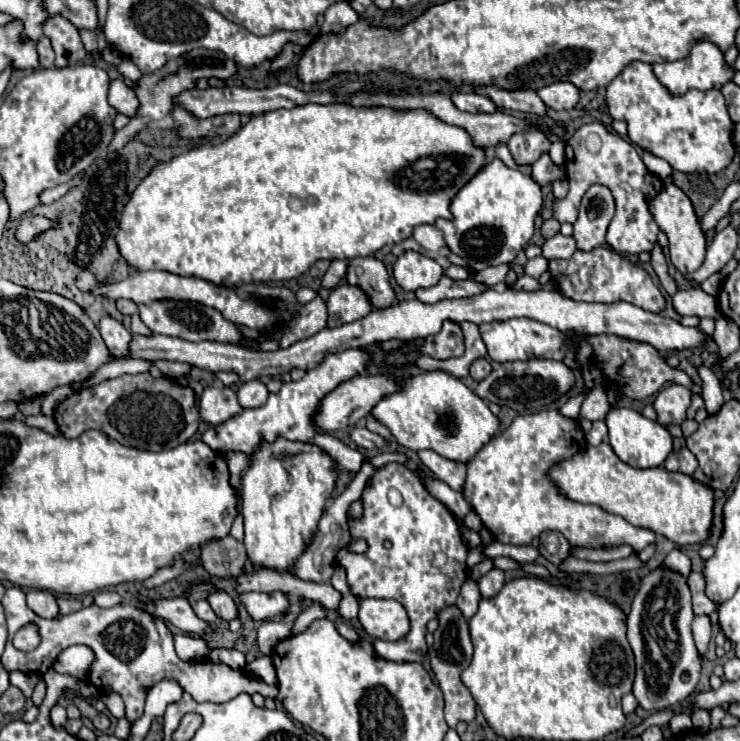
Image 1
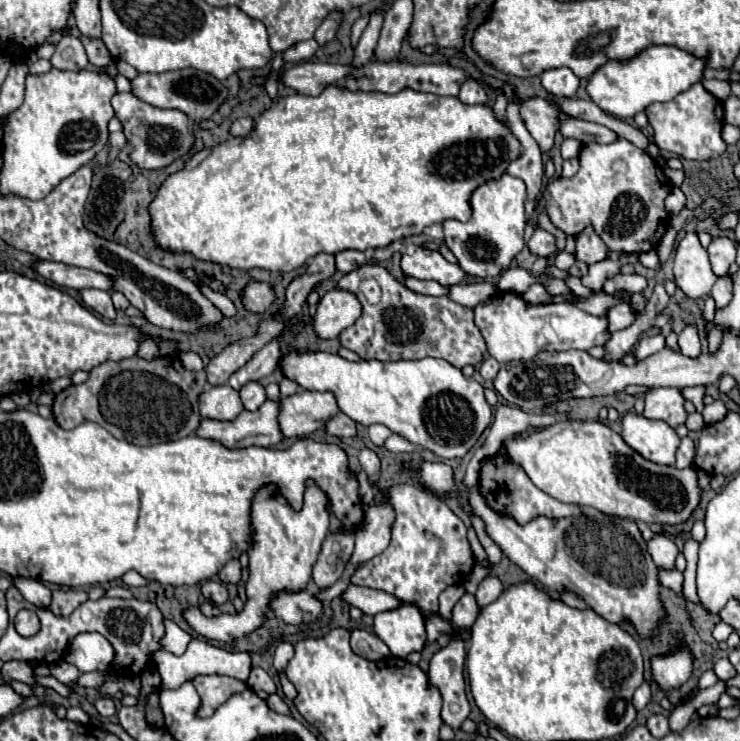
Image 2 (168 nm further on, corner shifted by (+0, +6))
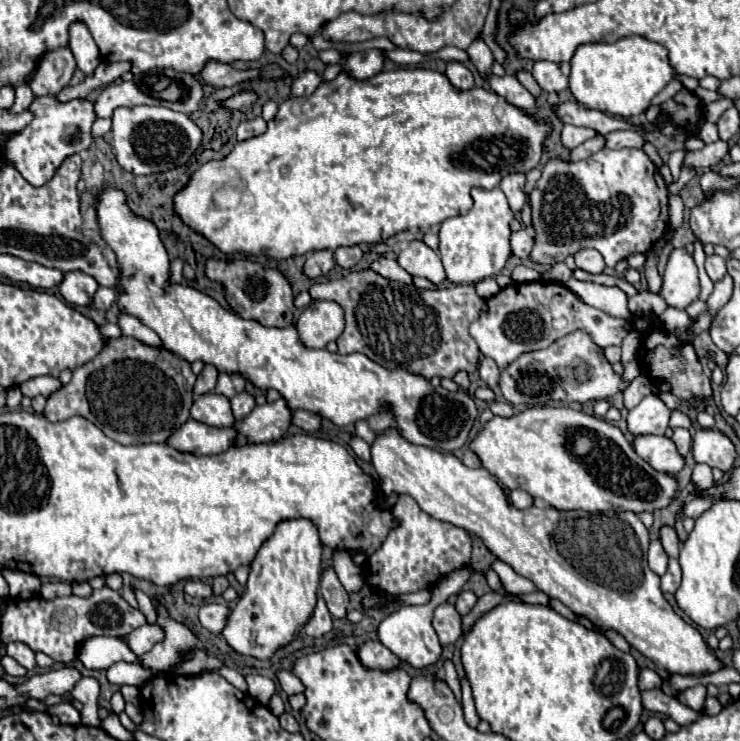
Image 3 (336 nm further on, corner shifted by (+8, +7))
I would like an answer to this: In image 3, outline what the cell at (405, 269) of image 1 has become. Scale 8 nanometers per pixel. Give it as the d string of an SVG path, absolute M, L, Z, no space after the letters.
M412 241L408 243L400 253L398 253L398 265L406 269L410 275L426 277L432 283L442 283L446 279L442 259L436 251L426 247L422 241Z

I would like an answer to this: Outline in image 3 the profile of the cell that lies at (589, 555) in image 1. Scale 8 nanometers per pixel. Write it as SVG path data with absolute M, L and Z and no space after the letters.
M692 499L684 509L682 509L682 517L692 517L692 519L698 519L706 509L710 507L710 501L708 499Z

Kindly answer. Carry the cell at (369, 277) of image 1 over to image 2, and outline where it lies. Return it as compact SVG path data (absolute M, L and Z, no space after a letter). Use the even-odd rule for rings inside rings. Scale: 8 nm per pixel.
M364 264L358 270L344 274L336 288L356 294L362 304L362 316L354 326L340 334L340 344L360 358L370 360L420 360L420 358L442 358L456 368L478 366L486 356L486 342L474 324L474 310L452 302L448 296L424 296L408 290L382 266ZM374 278L380 284L380 302L370 306L360 292L360 282Z

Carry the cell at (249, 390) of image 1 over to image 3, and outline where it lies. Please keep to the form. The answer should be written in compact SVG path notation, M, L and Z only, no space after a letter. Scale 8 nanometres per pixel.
M242 391L242 393L234 395L234 397L230 399L230 403L232 403L234 417L236 417L238 421L240 421L240 419L244 419L246 415L250 415L250 411L256 407L256 403L254 403L254 397L252 397L250 393L246 393L246 391Z

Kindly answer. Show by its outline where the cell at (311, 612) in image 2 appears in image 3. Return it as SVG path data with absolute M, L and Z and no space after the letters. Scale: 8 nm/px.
M318 595L318 603L314 607L314 613L310 615L308 623L302 627L306 635L310 637L322 637L324 633L328 633L332 629L332 617L324 605L324 599Z

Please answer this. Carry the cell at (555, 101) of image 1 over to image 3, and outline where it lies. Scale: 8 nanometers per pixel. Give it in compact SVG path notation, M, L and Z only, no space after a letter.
M536 61L532 69L534 79L544 91L564 91L568 87L570 63L552 63L552 61Z

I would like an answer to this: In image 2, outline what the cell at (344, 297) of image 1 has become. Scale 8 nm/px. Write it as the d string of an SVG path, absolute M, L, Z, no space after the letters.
M330 290L316 308L312 318L312 328L316 336L324 340L338 338L340 332L352 326L362 314L362 306L352 292L346 290Z

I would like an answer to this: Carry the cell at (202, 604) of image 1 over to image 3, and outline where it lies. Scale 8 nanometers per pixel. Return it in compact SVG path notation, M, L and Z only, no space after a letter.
M206 603L200 607L200 613L198 613L198 619L200 619L200 625L212 633L220 633L220 629L224 629L224 621L228 617L228 607L226 605L220 605L220 603Z

